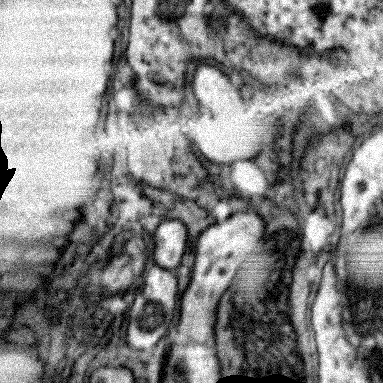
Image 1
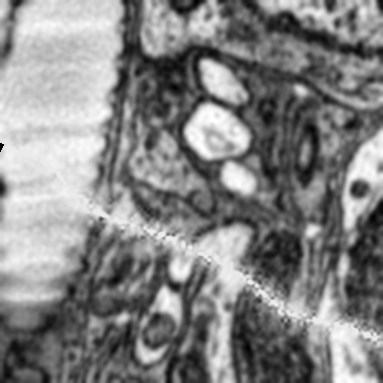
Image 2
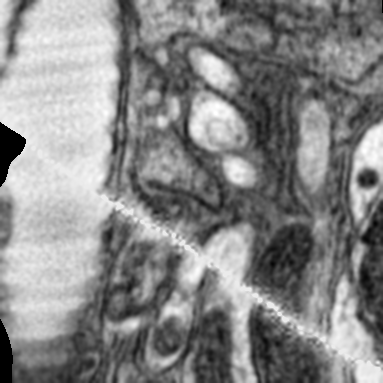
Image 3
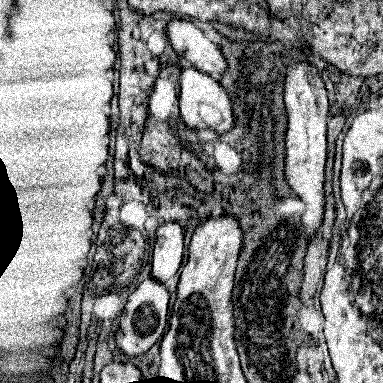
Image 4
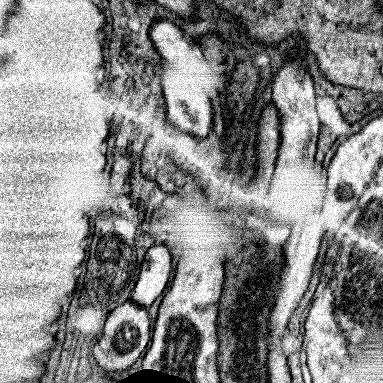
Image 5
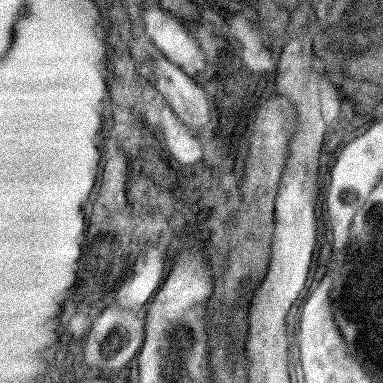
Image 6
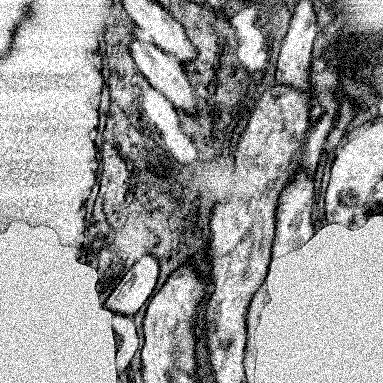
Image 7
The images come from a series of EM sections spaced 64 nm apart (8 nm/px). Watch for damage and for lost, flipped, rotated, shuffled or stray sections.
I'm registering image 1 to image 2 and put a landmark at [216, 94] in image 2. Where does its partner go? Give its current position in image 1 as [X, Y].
[203, 97]

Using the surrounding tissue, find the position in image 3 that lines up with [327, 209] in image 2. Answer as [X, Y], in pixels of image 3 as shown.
[337, 199]

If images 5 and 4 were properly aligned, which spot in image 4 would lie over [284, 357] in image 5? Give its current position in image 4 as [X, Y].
[300, 333]

